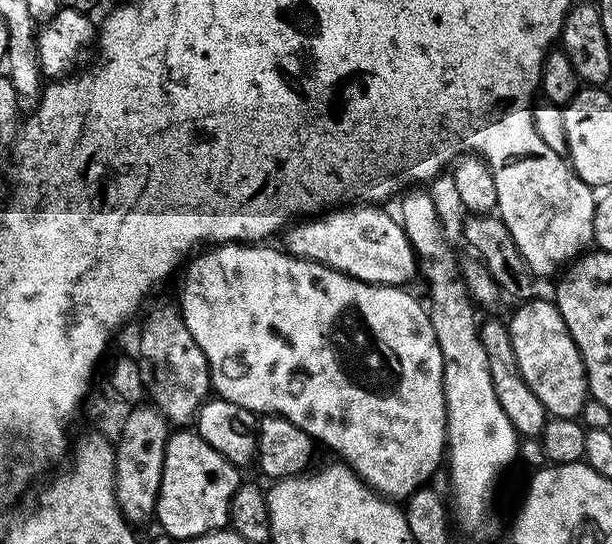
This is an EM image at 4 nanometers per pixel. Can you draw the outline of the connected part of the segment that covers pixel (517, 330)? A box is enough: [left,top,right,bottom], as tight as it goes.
[507,300,591,418]

